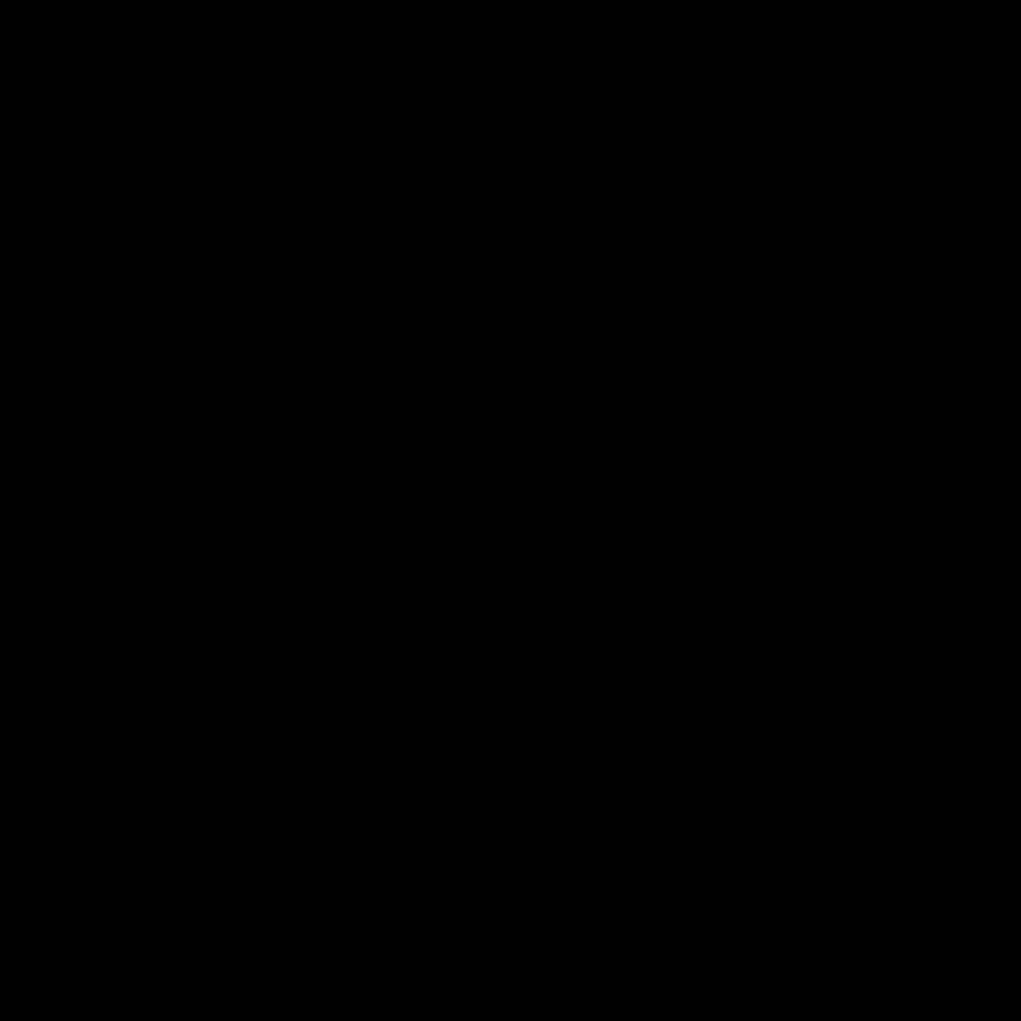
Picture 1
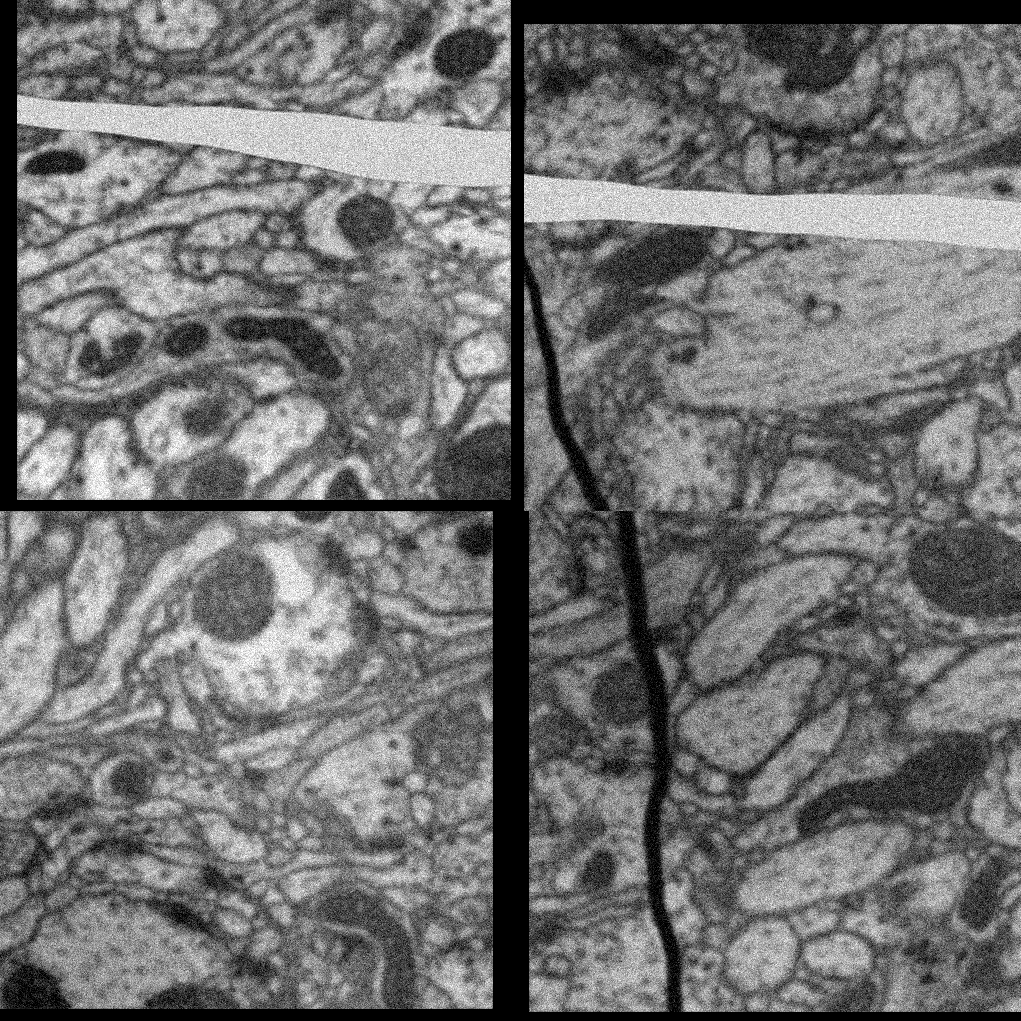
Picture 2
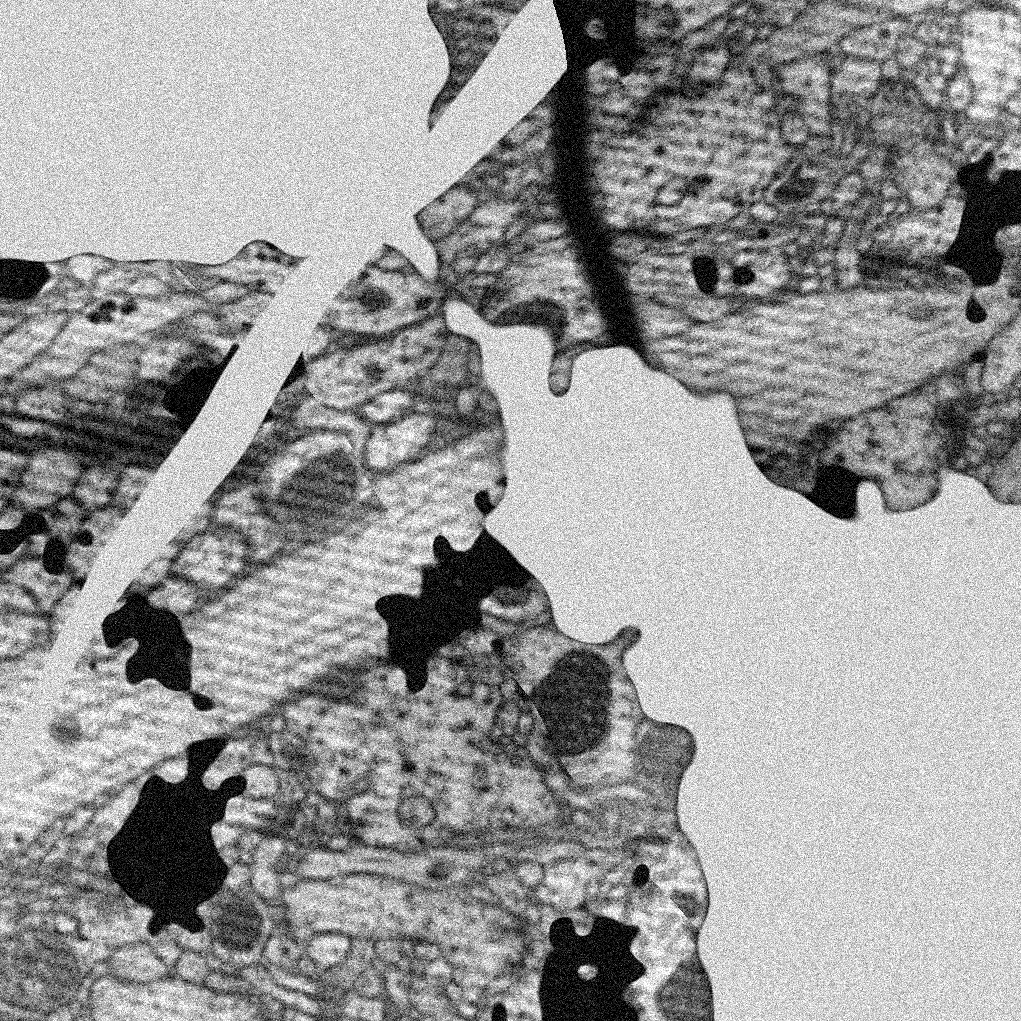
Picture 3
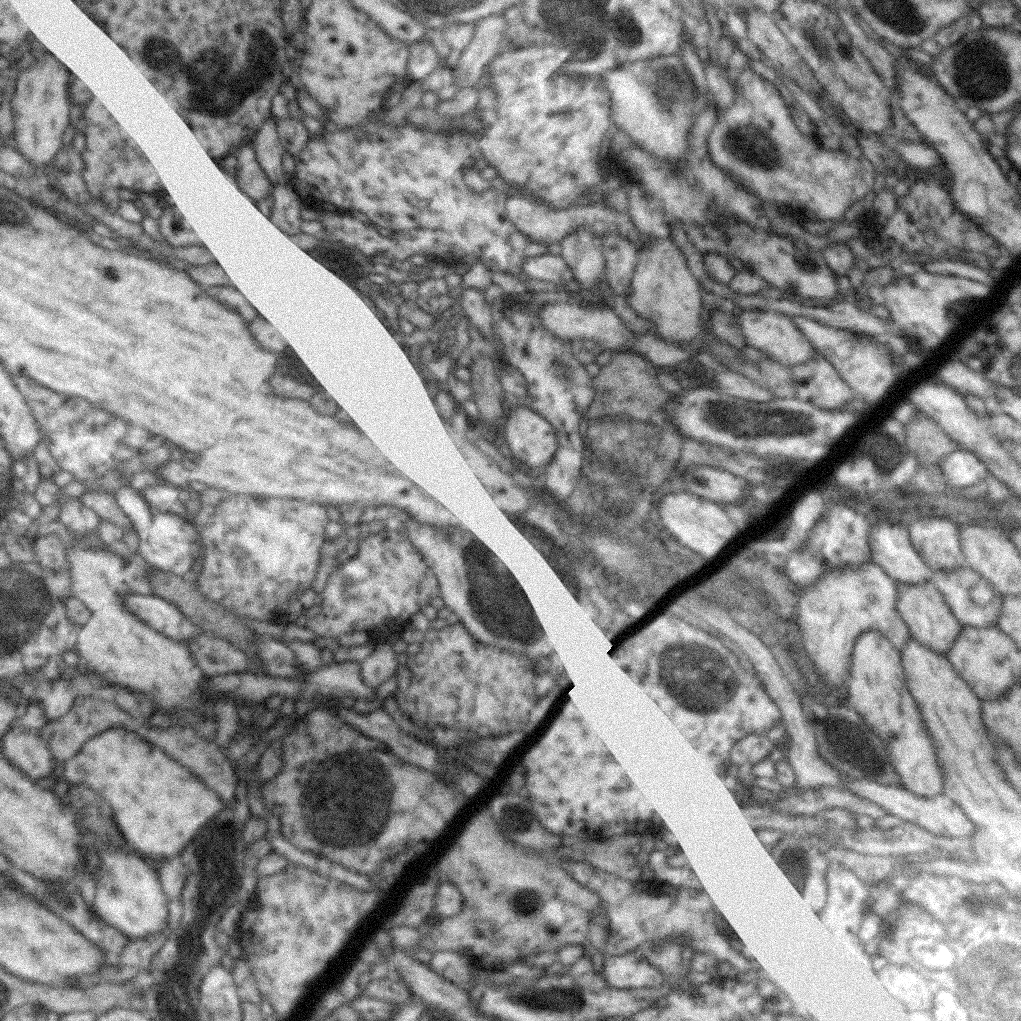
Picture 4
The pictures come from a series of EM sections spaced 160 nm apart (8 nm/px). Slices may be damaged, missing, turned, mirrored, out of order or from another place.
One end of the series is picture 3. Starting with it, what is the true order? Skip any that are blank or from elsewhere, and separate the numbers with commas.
3, 4, 2

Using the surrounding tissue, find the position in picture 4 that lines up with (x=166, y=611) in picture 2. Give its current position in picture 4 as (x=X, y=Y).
(x=767, y=682)

